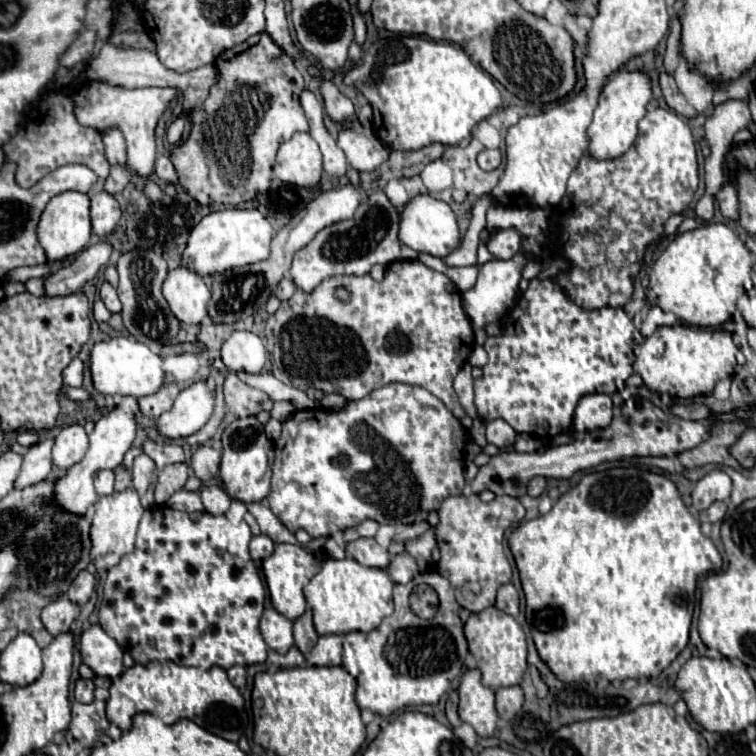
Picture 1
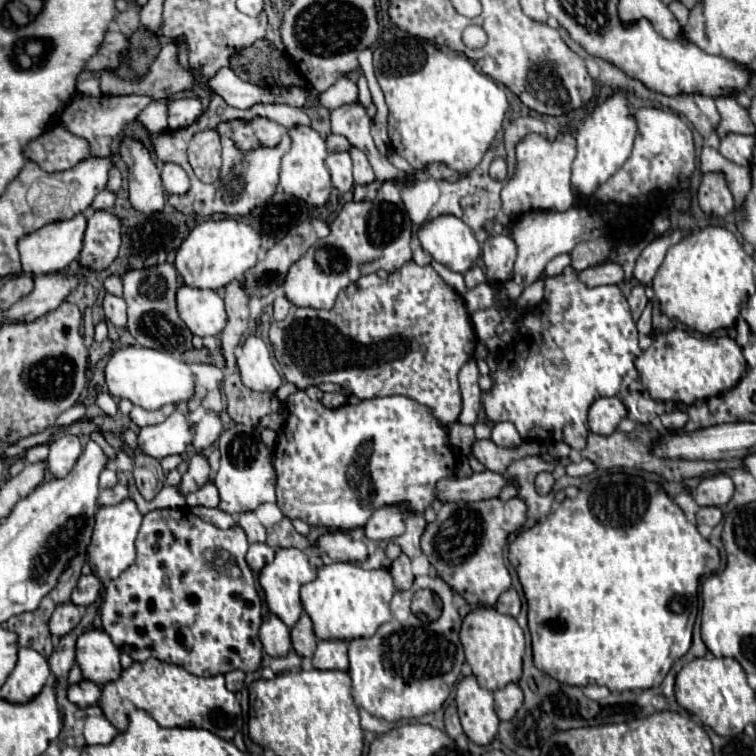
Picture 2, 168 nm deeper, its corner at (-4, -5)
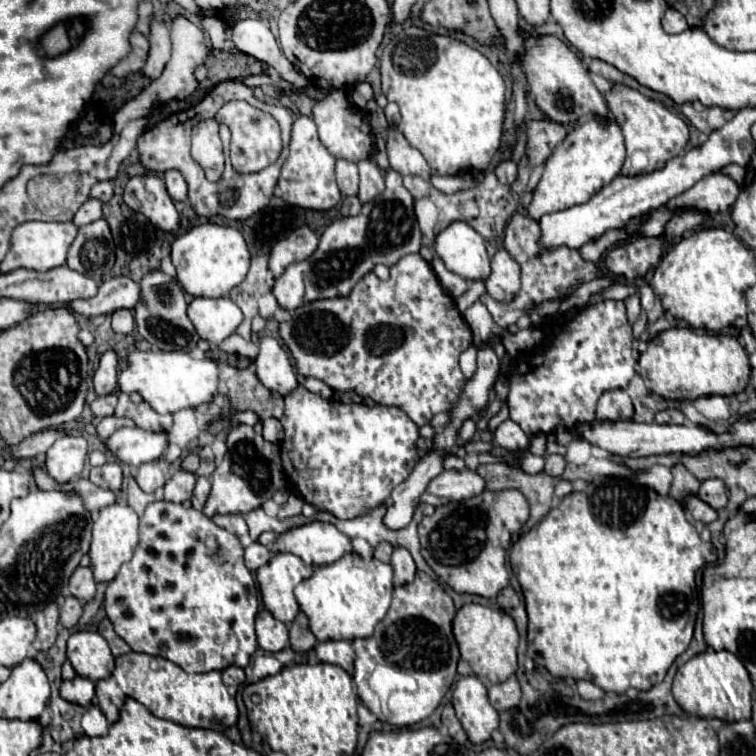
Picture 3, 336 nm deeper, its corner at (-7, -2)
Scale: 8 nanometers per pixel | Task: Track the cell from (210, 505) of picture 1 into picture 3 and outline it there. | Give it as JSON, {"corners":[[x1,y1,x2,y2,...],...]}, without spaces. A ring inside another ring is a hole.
{"corners":[[199,477,197,479,197,485,193,489,193,497,191,497,191,503,193,503,193,509,201,511,205,507,205,501,209,497,209,489,211,489,211,483,207,477]]}

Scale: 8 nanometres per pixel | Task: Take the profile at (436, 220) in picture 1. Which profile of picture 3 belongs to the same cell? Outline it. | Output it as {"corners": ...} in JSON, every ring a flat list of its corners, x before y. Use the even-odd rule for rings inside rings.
{"corners":[[453,221,435,237,435,251,447,269,463,279,487,279,491,273,485,239,465,221]]}

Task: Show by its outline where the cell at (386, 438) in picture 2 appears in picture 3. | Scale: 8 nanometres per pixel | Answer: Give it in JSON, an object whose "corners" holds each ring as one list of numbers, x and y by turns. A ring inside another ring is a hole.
{"corners":[[299,385,285,397,285,415,281,417,281,425,285,431,281,441,281,461,295,493,317,511,327,511,337,519,361,517,367,511,383,505,391,495,391,489,409,477,419,459,415,447,419,439,419,427,405,411,397,407,369,407,365,403,347,405,335,399,323,399,321,395,315,395]]}

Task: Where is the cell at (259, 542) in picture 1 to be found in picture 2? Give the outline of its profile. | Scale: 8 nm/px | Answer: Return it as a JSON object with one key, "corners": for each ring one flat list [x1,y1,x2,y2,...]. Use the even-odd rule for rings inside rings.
{"corners":[[250,544,248,554,246,554,246,562,254,574,260,572,272,560,274,560,274,552,268,544]]}

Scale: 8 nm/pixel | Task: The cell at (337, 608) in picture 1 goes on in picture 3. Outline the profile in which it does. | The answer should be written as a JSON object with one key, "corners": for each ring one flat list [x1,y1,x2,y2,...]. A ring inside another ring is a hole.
{"corners":[[347,553,345,557,337,559,331,565,315,567,313,575,309,579,303,579,295,587,295,597,299,601,301,611,309,619,309,627,313,635,319,641,329,641,329,639,357,639,357,637,371,637,375,625,385,617,389,603,391,603,391,593,393,593,393,569,387,563,381,563,377,559,363,561,357,553]]}

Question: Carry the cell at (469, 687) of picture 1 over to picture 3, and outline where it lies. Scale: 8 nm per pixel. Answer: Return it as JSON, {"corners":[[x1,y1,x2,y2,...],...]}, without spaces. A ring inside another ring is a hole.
{"corners":[[467,675,457,681,451,703,471,743,479,745,491,739,491,733,499,727,499,715,491,707,487,687,477,675]]}

